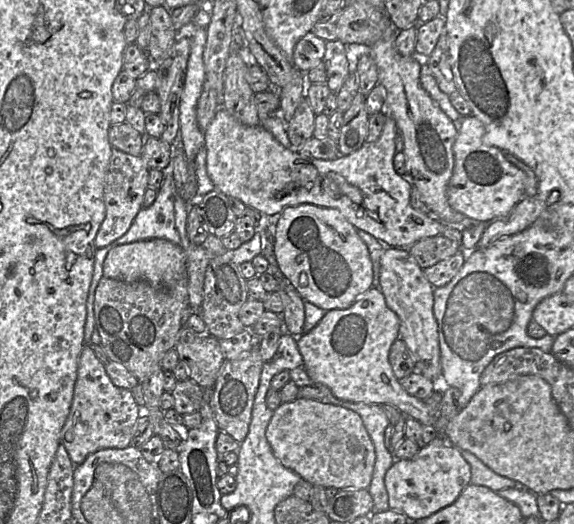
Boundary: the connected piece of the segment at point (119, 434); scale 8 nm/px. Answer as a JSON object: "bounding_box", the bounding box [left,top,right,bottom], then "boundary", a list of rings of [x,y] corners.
{"bounding_box":[61,345,143,465],"boundary":[[[84,345],[78,358],[77,378],[69,414],[61,429],[64,445],[74,465],[105,448],[126,448],[132,443],[135,426],[143,412],[129,389],[115,386],[91,345]]]}

